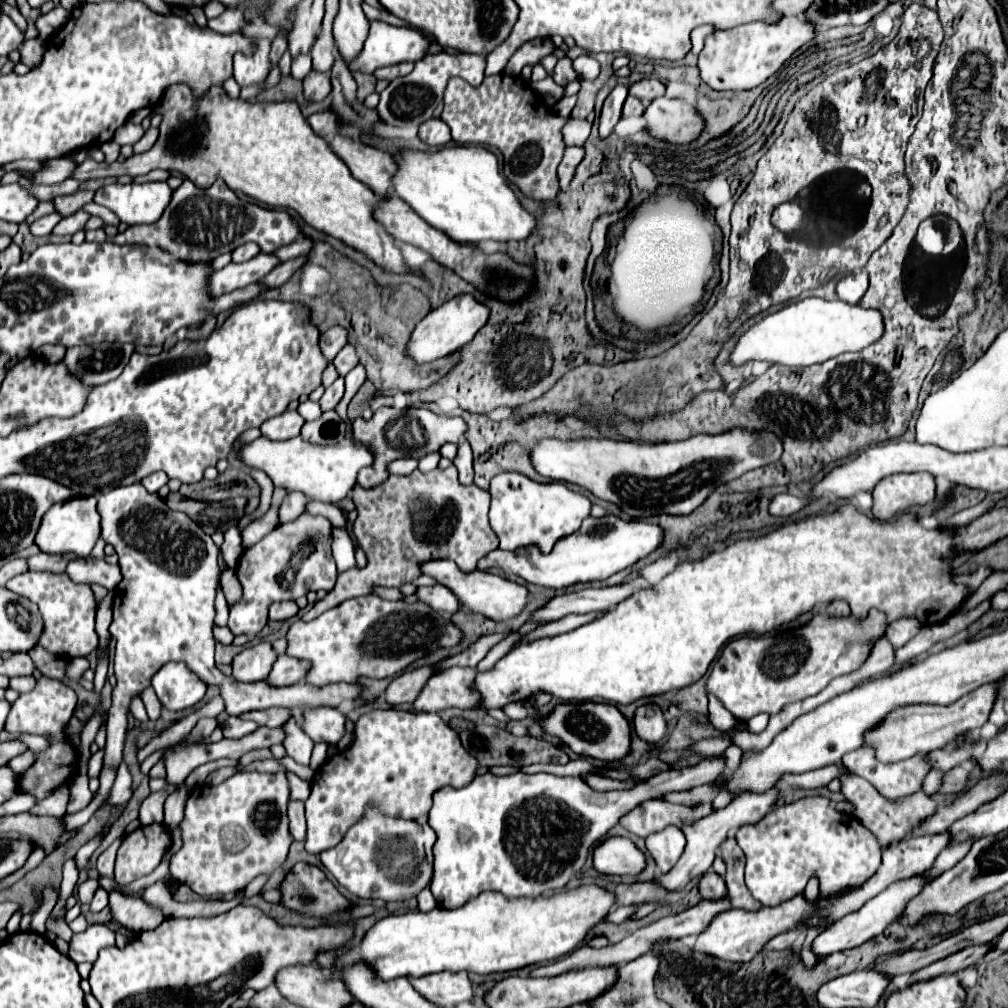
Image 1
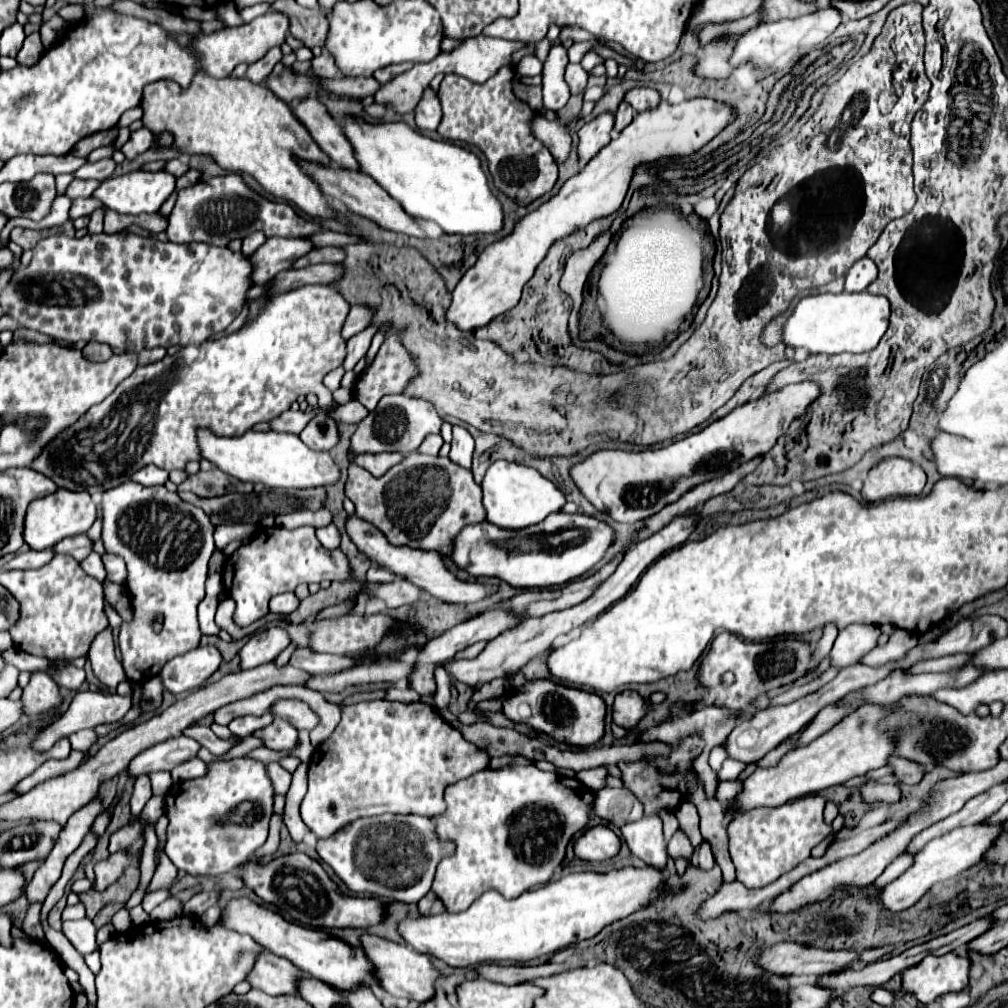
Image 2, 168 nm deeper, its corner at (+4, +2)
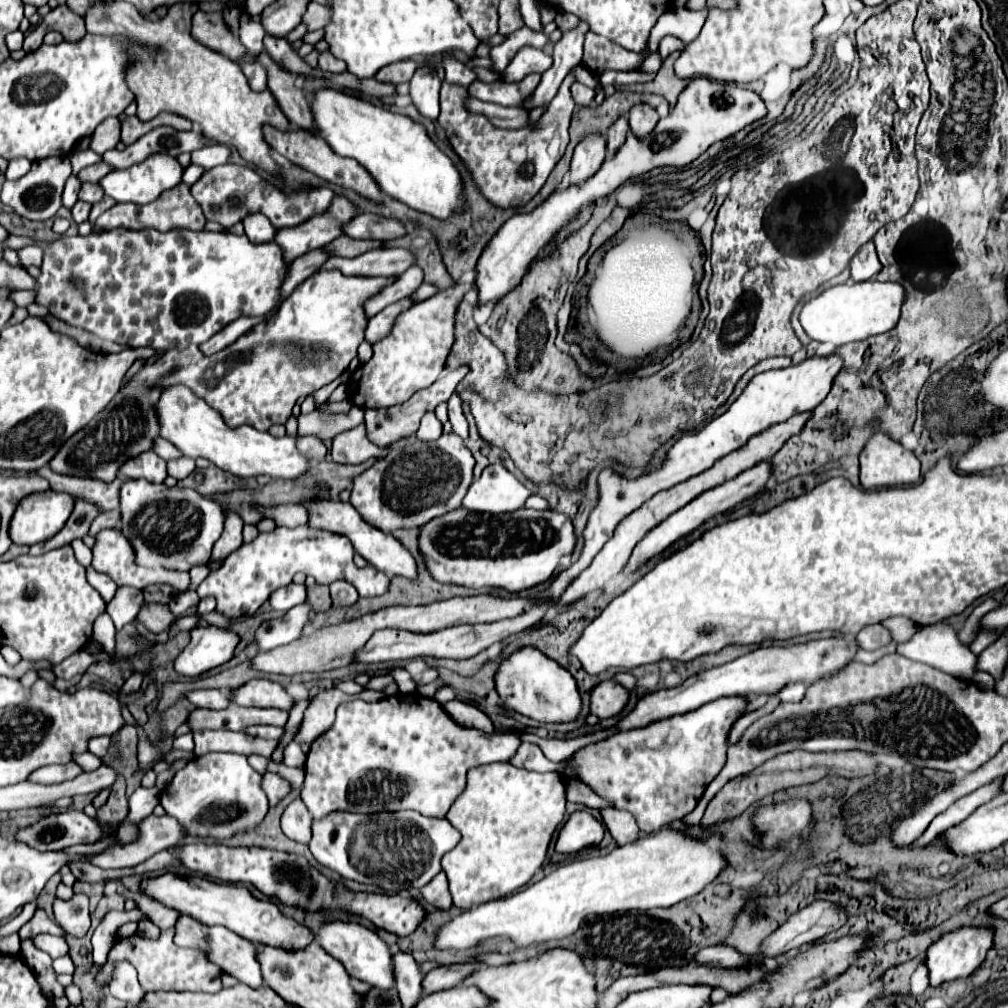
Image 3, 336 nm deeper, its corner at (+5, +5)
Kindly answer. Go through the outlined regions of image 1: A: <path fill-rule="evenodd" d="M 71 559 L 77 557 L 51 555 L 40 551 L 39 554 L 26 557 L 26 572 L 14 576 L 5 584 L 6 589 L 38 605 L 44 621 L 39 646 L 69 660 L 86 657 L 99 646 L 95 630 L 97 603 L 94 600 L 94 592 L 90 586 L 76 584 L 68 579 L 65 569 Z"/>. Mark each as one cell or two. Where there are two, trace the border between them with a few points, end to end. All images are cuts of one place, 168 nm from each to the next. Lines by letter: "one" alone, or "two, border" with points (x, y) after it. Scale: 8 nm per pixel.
A: two, border (27, 571), (45, 570), (64, 573)

